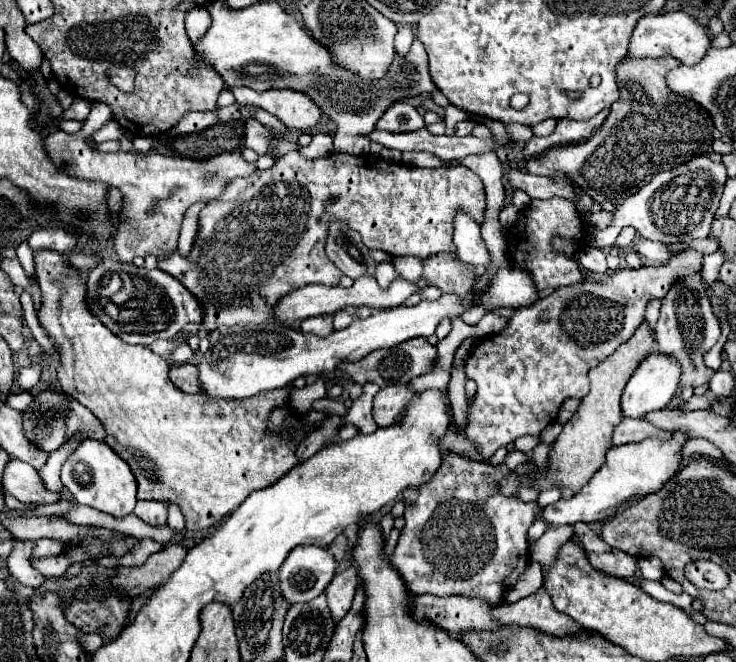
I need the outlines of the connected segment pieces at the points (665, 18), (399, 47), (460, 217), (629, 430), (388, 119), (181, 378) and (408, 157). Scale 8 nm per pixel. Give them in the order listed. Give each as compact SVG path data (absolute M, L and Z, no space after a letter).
M667 12L667 14L645 16L637 22L637 28L633 30L633 38L629 44L629 56L661 58L669 54L687 66L695 66L697 62L701 62L701 56L705 56L709 48L711 48L711 36L709 36L707 26L699 24L685 12Z
M399 26L399 32L395 36L395 50L399 56L407 56L409 48L411 48L411 42L413 42L413 34L411 34L411 28L409 26Z
M457 212L455 216L455 236L453 242L457 246L457 258L461 262L481 264L489 268L491 256L485 248L485 242L481 238L481 230L473 218L469 218L463 212Z
M625 418L611 436L611 444L619 446L619 444L631 444L631 442L641 442L647 436L661 436L661 438L671 438L671 434L667 434L661 428L655 428L651 422L645 420L633 420L633 418Z
M395 102L385 110L385 114L377 120L375 128L377 130L387 130L387 132L413 132L421 130L425 126L423 116L409 104Z
M181 364L181 366L173 366L171 372L169 372L169 378L171 382L187 392L187 394L197 394L199 392L199 386L197 386L197 368L193 364Z
M403 152L403 164L425 166L425 168L439 168L445 162L441 158L435 158L435 154L429 154L429 152Z

